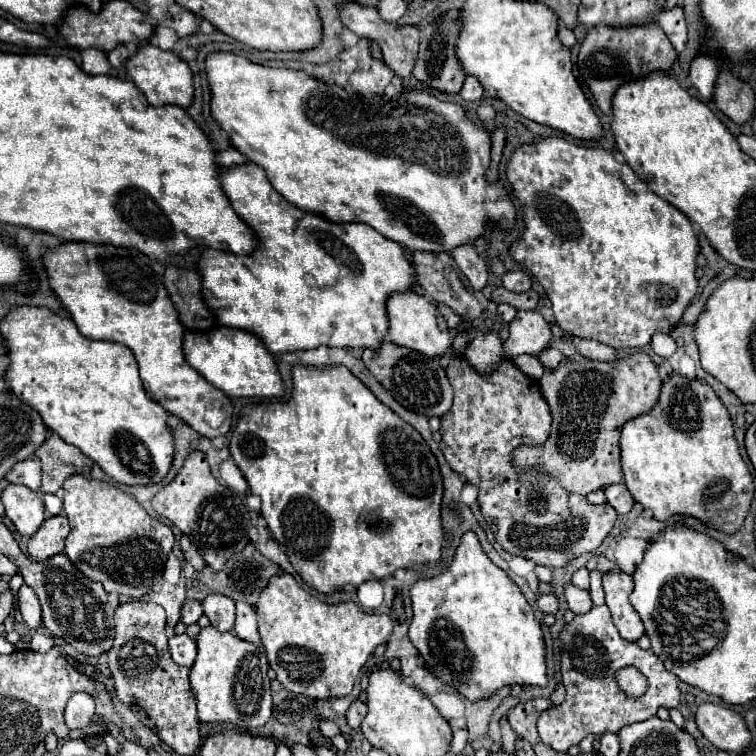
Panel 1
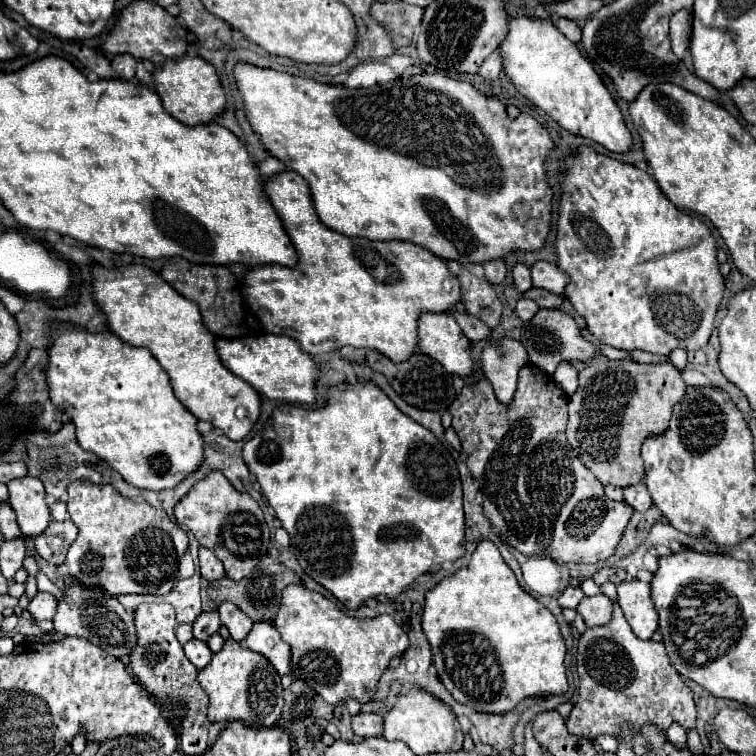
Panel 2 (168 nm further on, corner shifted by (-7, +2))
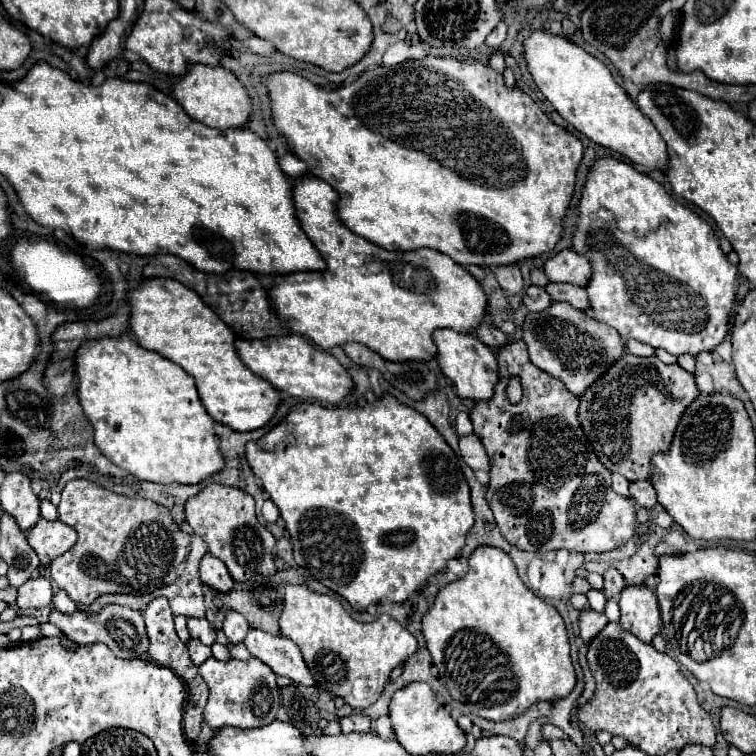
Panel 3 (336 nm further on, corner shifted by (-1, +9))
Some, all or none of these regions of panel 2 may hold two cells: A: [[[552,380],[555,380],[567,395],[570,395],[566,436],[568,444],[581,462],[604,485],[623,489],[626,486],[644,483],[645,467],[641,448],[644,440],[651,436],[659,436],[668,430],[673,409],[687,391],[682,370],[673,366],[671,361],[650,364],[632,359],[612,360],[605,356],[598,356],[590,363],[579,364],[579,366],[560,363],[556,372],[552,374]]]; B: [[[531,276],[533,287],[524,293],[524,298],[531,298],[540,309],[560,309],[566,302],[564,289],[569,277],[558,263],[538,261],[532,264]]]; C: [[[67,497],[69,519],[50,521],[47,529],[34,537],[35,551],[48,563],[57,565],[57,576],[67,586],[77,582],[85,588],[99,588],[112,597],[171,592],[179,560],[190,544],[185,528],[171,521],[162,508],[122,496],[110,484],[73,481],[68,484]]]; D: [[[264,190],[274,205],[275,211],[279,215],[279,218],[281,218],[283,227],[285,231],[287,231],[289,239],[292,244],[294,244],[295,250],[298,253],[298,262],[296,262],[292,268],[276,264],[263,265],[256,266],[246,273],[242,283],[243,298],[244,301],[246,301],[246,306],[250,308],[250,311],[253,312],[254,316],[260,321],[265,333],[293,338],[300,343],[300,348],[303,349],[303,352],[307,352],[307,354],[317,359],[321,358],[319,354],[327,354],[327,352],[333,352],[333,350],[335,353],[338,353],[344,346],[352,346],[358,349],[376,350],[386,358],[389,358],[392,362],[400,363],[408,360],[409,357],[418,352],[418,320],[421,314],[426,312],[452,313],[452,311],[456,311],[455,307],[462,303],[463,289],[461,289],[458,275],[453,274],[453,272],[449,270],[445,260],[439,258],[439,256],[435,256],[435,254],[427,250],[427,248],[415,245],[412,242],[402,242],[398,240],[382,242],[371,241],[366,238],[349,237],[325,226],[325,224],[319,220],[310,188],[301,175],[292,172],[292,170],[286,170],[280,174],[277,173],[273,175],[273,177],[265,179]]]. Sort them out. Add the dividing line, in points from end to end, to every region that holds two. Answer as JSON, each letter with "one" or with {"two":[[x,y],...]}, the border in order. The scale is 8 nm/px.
{"A":{"two":[[578,366],[578,385],[571,395]]},"B":{"two":[[534,287],[541,287],[563,295]]},"C":{"two":[[69,517],[76,527],[77,535],[70,544],[63,562],[57,565]]},"D":"one"}

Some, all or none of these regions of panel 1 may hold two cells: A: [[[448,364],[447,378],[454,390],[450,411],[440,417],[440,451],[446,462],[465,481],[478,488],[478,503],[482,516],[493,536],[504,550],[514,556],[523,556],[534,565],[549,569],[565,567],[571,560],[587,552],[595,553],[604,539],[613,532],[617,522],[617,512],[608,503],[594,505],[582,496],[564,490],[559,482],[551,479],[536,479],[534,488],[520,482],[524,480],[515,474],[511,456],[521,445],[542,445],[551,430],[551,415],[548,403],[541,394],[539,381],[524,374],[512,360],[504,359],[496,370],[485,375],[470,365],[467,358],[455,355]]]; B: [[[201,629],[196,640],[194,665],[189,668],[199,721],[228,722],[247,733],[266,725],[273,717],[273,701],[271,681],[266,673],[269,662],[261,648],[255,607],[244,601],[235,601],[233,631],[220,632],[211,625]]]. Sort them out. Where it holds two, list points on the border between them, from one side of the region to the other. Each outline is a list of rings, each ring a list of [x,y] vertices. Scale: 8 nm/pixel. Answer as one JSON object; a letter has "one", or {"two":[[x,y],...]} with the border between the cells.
{"A":"one","B":{"two":[[233,630],[239,637],[260,645]]}}

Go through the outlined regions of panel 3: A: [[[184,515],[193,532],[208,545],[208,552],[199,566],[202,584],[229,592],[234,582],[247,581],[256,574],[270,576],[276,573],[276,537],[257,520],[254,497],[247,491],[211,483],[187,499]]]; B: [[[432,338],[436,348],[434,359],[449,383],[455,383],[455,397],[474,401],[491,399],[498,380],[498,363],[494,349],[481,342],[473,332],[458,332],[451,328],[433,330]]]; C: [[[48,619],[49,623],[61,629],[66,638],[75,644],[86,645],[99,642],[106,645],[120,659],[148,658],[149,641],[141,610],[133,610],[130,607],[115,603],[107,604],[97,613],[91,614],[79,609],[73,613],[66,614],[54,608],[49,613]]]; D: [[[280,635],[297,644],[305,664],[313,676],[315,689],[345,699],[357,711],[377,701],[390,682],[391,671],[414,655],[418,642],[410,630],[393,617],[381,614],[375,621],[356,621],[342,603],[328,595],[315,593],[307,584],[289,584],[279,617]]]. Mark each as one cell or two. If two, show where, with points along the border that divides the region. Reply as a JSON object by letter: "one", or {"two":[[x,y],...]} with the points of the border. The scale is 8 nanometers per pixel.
{"A":{"two":[[207,552],[216,556],[224,564],[234,581]]},"B":"one","C":"one","D":"one"}

